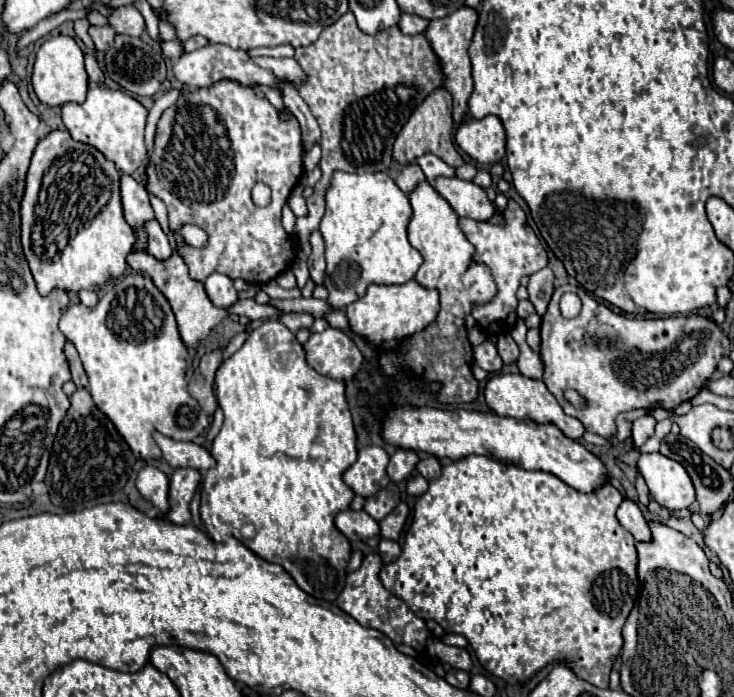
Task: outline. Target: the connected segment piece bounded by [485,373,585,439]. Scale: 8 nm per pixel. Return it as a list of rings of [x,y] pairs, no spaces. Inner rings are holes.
[[[519,373],[493,375],[485,385],[485,401],[497,415],[513,417],[513,419],[531,419],[531,421],[537,421],[537,423],[553,423],[571,439],[581,439],[583,433],[585,433],[583,423],[575,417],[565,415],[559,401],[545,387],[545,383],[539,381],[539,379],[529,379],[529,377],[523,377]]]

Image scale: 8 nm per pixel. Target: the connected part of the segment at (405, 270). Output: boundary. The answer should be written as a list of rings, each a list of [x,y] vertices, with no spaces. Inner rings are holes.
[[[333,171],[331,185],[325,193],[325,215],[321,219],[319,231],[325,241],[325,287],[329,291],[329,303],[335,309],[341,309],[359,297],[365,295],[365,289],[371,283],[377,285],[399,285],[413,279],[417,273],[423,257],[421,253],[411,247],[407,239],[407,223],[409,223],[409,197],[403,193],[397,183],[387,173],[345,173],[345,171]]]

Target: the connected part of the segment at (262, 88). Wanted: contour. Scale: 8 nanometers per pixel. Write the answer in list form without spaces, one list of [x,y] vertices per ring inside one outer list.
[[[253,85],[253,89],[259,91],[259,93],[263,93],[263,95],[267,97],[267,101],[269,101],[273,107],[277,107],[277,111],[281,113],[281,117],[287,119],[287,107],[283,105],[281,93],[279,93],[275,87],[269,87],[269,85]]]

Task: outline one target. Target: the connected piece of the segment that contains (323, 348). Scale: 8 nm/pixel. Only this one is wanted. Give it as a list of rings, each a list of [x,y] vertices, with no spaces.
[[[333,327],[323,333],[313,333],[303,347],[309,365],[317,373],[333,379],[351,379],[365,361],[355,341],[345,331]]]

